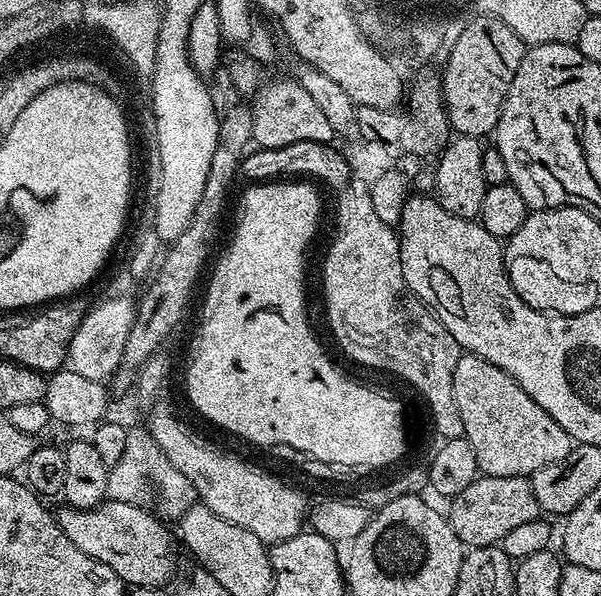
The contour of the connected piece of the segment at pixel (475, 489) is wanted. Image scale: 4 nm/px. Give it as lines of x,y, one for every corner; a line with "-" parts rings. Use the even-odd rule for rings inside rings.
481,474
473,483
466,485
462,493
451,496
450,503
452,508
446,511
446,518
468,549
499,544
517,525
526,525
526,521
534,521
542,515
532,484
523,475
494,477

